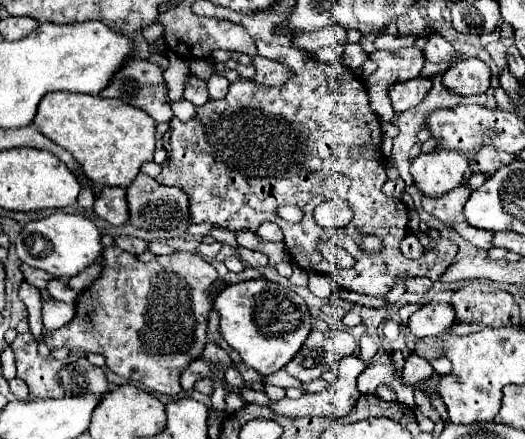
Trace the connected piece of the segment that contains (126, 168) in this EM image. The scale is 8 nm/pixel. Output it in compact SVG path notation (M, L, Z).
M50 92L40 100L34 124L44 136L68 150L82 164L84 174L98 184L98 188L132 184L140 166L152 160L156 148L156 122L152 116L114 98Z

